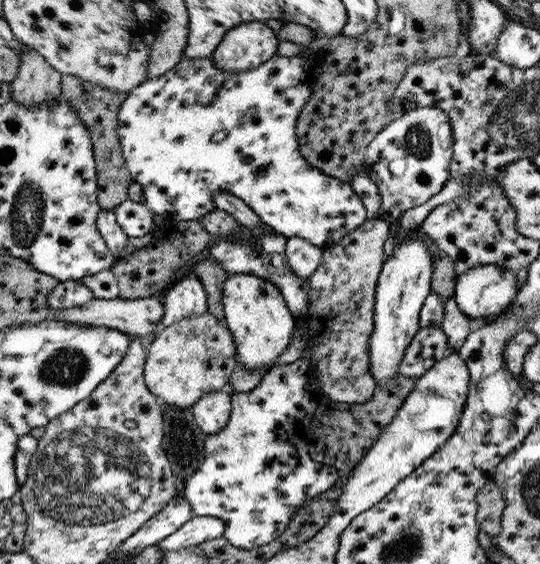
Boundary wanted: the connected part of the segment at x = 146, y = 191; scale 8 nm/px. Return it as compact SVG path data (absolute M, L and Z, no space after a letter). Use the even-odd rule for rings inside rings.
M275 54L269 58L264 64L245 70L244 72L227 72L223 68L216 68L211 61L211 56L204 58L190 58L180 61L172 70L162 74L158 78L146 79L144 83L136 86L136 89L128 92L124 102L121 103L119 114L117 114L117 133L123 150L125 165L132 175L133 182L137 182L142 186L144 201L135 202L129 198L122 201L115 208L115 217L122 231L129 237L141 237L148 233L155 232L153 216L162 216L167 223L168 228L182 226L185 221L202 220L205 214L217 208L214 204L213 194L215 192L226 192L241 198L261 219L262 222L274 231L290 237L298 237L305 241L311 242L319 246L322 250L328 250L340 242L344 236L350 234L356 228L360 227L366 220L368 215L364 203L360 197L351 189L348 182L324 174L320 169L308 164L298 150L298 140L294 140L294 128L296 128L296 118L300 116L300 111L304 108L304 104L308 102L311 95L311 86L315 84L317 75L320 73L318 56L314 56L314 60L310 64L306 60L302 61L300 55L295 57ZM224 130L226 138L216 142L214 134Z

